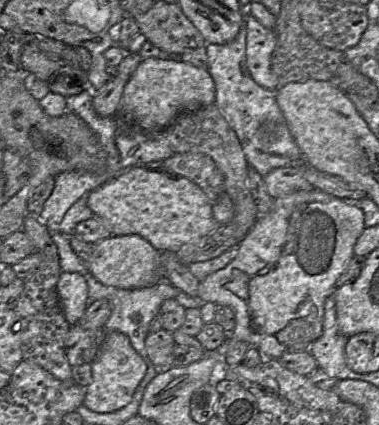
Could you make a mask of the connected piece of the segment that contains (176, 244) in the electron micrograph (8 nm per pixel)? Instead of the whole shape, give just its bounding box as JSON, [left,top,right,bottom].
[87,162,220,252]

